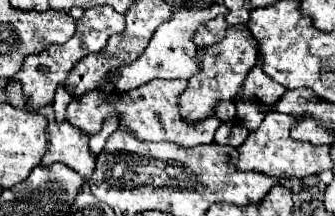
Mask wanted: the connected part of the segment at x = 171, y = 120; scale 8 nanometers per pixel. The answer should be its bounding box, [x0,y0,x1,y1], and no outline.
[67,79,221,147]

